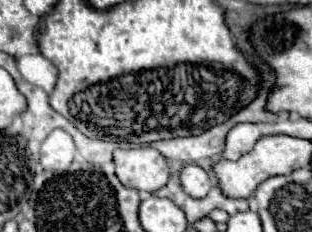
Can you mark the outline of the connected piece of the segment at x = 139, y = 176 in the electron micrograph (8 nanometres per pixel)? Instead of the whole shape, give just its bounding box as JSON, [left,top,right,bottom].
[113,146,169,192]

